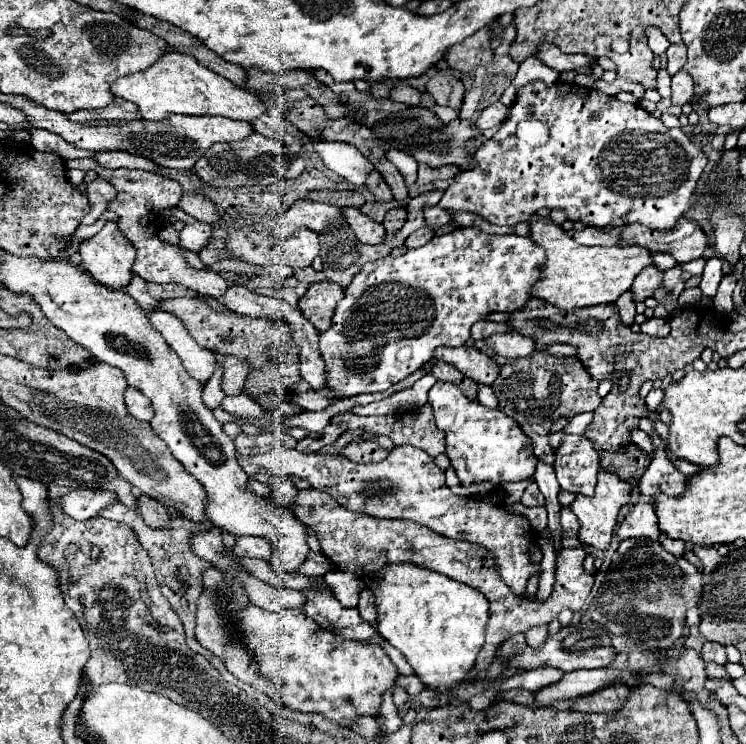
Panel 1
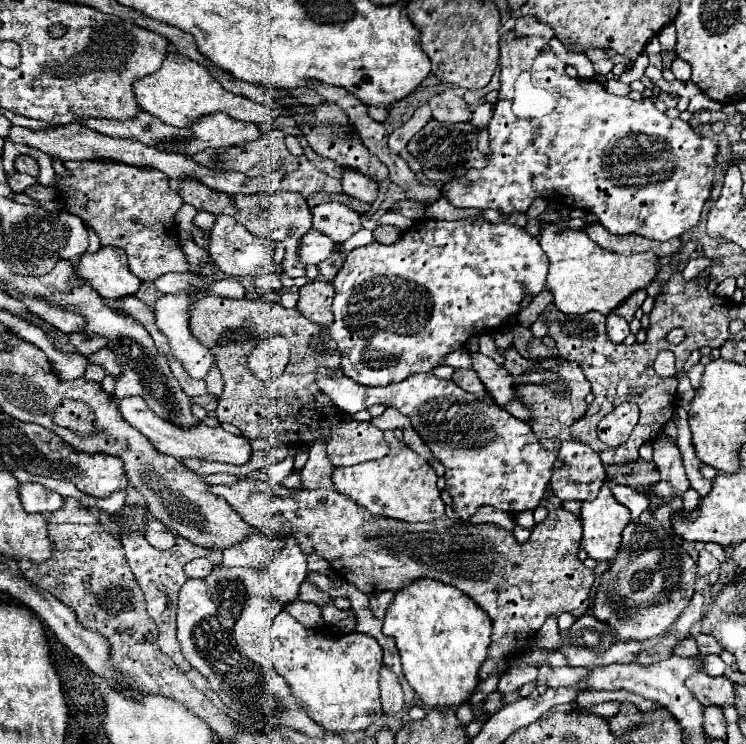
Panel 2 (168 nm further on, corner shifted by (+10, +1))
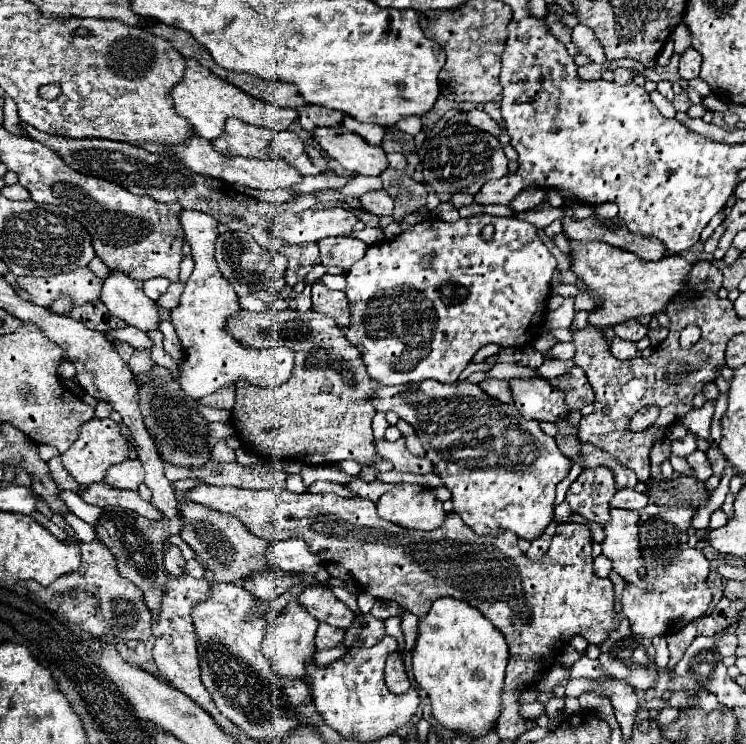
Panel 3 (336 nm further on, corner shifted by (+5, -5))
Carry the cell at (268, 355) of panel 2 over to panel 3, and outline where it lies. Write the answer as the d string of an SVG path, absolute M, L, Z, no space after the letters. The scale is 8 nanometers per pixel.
M182 209L180 225L184 229L184 239L192 247L194 259L194 271L184 285L180 305L172 309L172 325L186 355L186 365L180 371L184 393L194 399L202 399L222 387L236 387L240 381L272 389L286 383L292 373L302 373L302 351L294 353L286 347L248 349L226 331L226 323L240 311L240 303L232 285L218 271L218 263L214 259L218 221L202 211Z

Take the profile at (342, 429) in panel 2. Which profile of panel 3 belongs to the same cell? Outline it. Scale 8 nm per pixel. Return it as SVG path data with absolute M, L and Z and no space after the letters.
M240 311L238 315L234 315L230 319L230 325L226 327L230 329L230 333L234 337L238 337L238 341L242 341L244 345L250 345L250 347L258 347L258 349L264 349L264 347L276 347L276 345L286 345L290 347L294 353L302 351L302 373L292 373L292 377L288 379L288 383L282 383L274 389L258 389L258 387L252 387L252 385L238 385L236 389L236 405L232 409L232 427L242 443L244 449L248 451L254 451L256 457L260 457L262 461L282 461L282 459L294 459L294 461L300 461L300 463L312 463L312 465L334 465L334 463L340 463L344 459L354 459L358 463L374 463L378 459L378 455L374 453L374 437L372 437L372 417L376 415L376 407L370 403L372 401L372 395L382 387L382 383L378 381L372 381L372 377L368 375L366 371L366 365L362 361L362 353L358 351L356 345L352 345L344 335L342 335L342 329L336 325L336 321L332 317L326 317L322 313L316 313L316 311L266 311L266 313L252 313L252 311Z

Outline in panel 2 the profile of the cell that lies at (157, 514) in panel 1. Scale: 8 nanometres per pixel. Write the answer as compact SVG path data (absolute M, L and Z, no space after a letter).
M147 519L145 521L145 539L157 547L157 549L169 549L175 543L175 535L165 527L165 523L157 519Z

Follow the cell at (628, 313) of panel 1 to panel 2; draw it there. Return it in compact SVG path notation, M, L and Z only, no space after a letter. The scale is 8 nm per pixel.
M611 311L607 317L607 335L613 343L621 343L629 335L629 323L625 323L625 319L621 319L621 315L615 311Z

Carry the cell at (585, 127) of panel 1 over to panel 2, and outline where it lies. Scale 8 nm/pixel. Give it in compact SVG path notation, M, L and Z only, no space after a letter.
M503 33L501 35L501 89L499 89L499 101L495 103L495 113L489 121L489 147L491 153L485 155L485 165L483 169L473 169L471 173L465 173L463 177L455 177L449 183L443 185L441 193L443 197L453 205L453 207L475 207L475 209L497 209L501 215L509 215L509 213L525 213L529 209L529 205L537 199L543 197L551 203L563 205L563 207L571 207L571 209L581 209L585 213L593 213L597 215L597 221L611 233L617 235L627 235L627 233L635 233L647 239L655 239L655 241L667 241L673 237L681 237L685 231L689 231L691 227L697 225L701 209L709 197L709 191L713 187L713 169L717 165L717 143L713 139L703 139L699 135L695 135L695 131L691 129L689 123L681 121L681 119L667 119L661 111L655 109L655 105L651 103L651 99L641 99L641 101L633 101L629 97L617 97L605 91L603 85L599 85L597 81L589 79L573 79L565 73L565 63L559 61L545 39L539 37L525 37L525 39L517 39L515 33Z

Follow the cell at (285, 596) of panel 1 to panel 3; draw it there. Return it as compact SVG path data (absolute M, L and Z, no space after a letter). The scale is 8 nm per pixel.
M324 623L318 625L318 637L316 637L318 649L332 649L340 643L344 643L344 629L330 627L330 625L324 625Z

